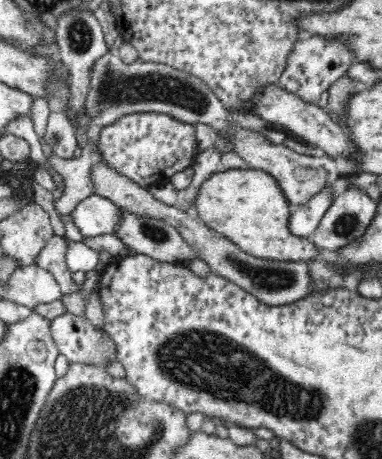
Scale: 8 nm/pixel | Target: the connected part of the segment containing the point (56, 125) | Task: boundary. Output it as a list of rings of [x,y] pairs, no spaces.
[[[51,112],[47,120],[46,132],[44,136],[38,138],[47,153],[55,154],[64,160],[74,158],[74,150],[77,147],[76,135],[66,112]]]

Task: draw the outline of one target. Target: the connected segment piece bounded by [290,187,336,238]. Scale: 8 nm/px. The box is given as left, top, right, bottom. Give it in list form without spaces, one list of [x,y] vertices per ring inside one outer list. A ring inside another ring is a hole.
[[[330,187],[324,188],[319,194],[310,198],[304,205],[298,205],[292,212],[290,227],[293,234],[302,238],[309,238],[317,231],[322,217],[334,204],[334,196]]]

